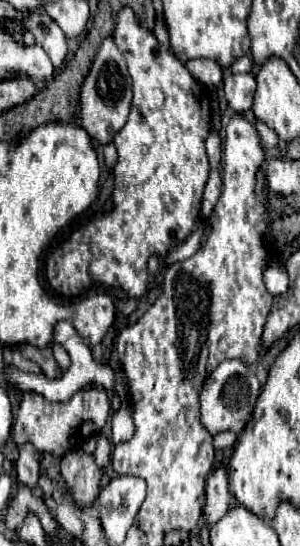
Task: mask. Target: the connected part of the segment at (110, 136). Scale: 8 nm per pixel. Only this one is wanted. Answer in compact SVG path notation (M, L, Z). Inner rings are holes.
M106 38L92 62L92 68L82 84L78 110L76 110L76 124L84 128L92 140L100 142L102 146L114 142L114 136L126 124L128 112L132 104L132 82L126 70L126 62L114 42L114 38Z

